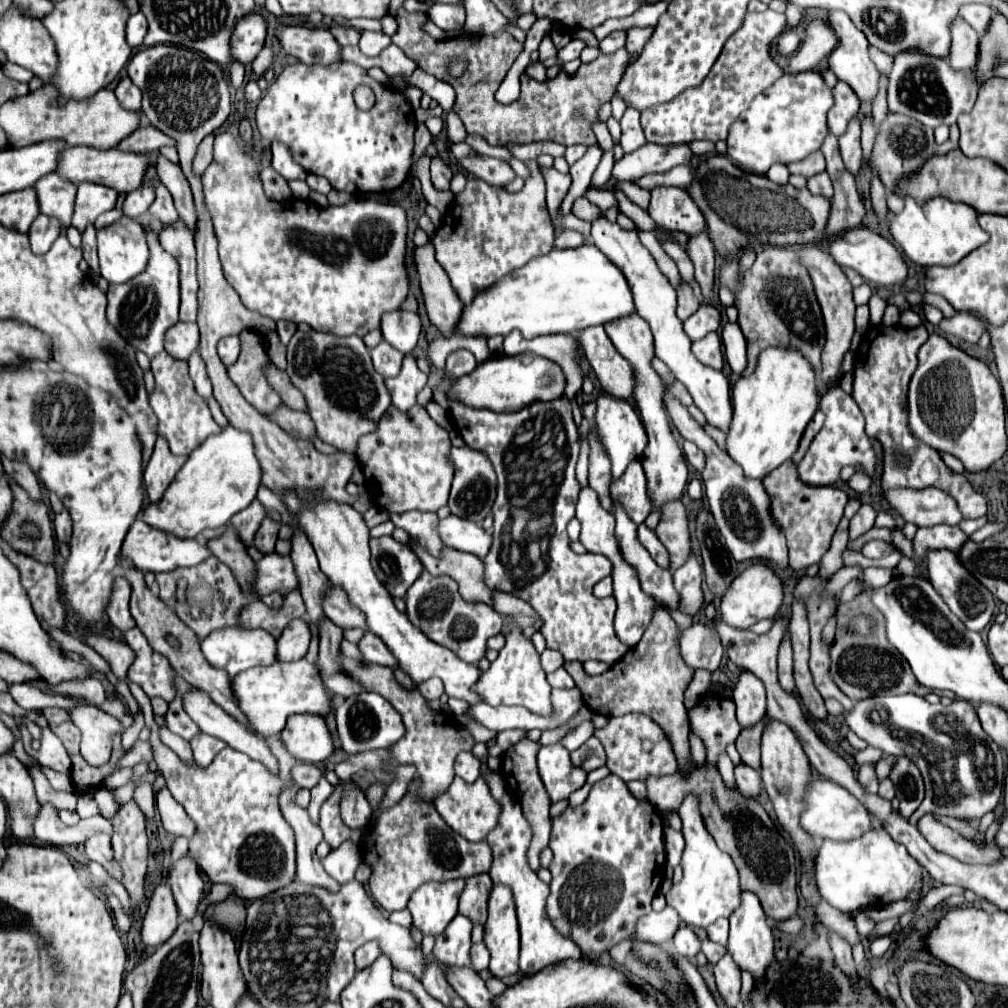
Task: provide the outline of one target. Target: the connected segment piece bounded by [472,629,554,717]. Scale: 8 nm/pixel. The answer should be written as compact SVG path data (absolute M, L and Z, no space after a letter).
M502 629L502 633L506 637L506 645L500 649L498 659L486 673L482 673L480 681L472 689L482 697L486 705L520 705L534 715L554 717L554 709L550 703L550 683L540 667L540 655L536 653L534 645L522 633L506 633L506 629Z

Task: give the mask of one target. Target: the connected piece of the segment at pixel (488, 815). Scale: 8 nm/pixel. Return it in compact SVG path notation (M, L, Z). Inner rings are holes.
M456 777L448 787L448 791L436 799L436 811L464 839L484 841L488 835L488 829L492 829L492 825L496 825L498 821L500 805L496 805L492 795L488 793L488 785L482 779L476 779L472 785L464 785L464 781Z

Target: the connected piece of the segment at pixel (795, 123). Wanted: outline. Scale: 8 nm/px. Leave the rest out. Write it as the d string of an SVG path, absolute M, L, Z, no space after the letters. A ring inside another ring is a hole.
M804 71L796 75L782 75L772 87L762 91L730 127L728 155L734 163L756 175L766 175L774 163L794 163L816 153L828 135L826 115L834 105L832 89L824 83L820 73Z

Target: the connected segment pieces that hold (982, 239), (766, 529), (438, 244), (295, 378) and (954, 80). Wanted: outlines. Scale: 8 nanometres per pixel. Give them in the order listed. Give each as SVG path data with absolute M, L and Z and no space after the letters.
M904 197L904 209L888 219L888 233L902 249L906 259L920 267L942 265L950 267L962 261L968 253L988 241L988 235L976 225L976 211L964 203L952 203L946 197L934 197L918 203L914 197Z
M664 383L664 405L668 409L668 415L680 435L688 441L694 441L704 453L706 453L706 465L702 471L702 481L706 489L706 503L710 513L716 519L716 525L726 539L726 545L732 553L732 557L738 563L744 563L746 559L768 559L774 569L786 571L788 569L788 547L784 541L784 535L776 525L772 525L772 517L768 517L768 493L764 493L762 481L748 481L744 473L740 473L740 465L732 463L732 459L716 445L716 441L706 435L704 427L692 419L688 409L668 395L670 383Z
M526 161L526 167L530 169L530 177L526 179L524 189L518 193L506 193L502 187L490 187L486 181L470 179L466 189L460 195L456 195L450 211L444 215L440 229L432 237L436 249L436 261L448 273L452 287L464 305L470 305L478 293L490 289L502 277L524 267L532 257L540 257L552 249L554 227L550 223L550 215L544 201L544 193L546 193L544 177L536 161Z
M312 329L308 333L296 331L288 343L286 373L304 395L318 437L342 453L356 453L358 439L374 433L380 417L390 407L384 379L374 371L370 351L356 335L336 337Z
M900 53L894 59L888 85L888 107L892 113L912 117L928 127L954 125L962 113L970 113L976 101L978 85L972 77L956 73L948 61L920 57L920 53Z

